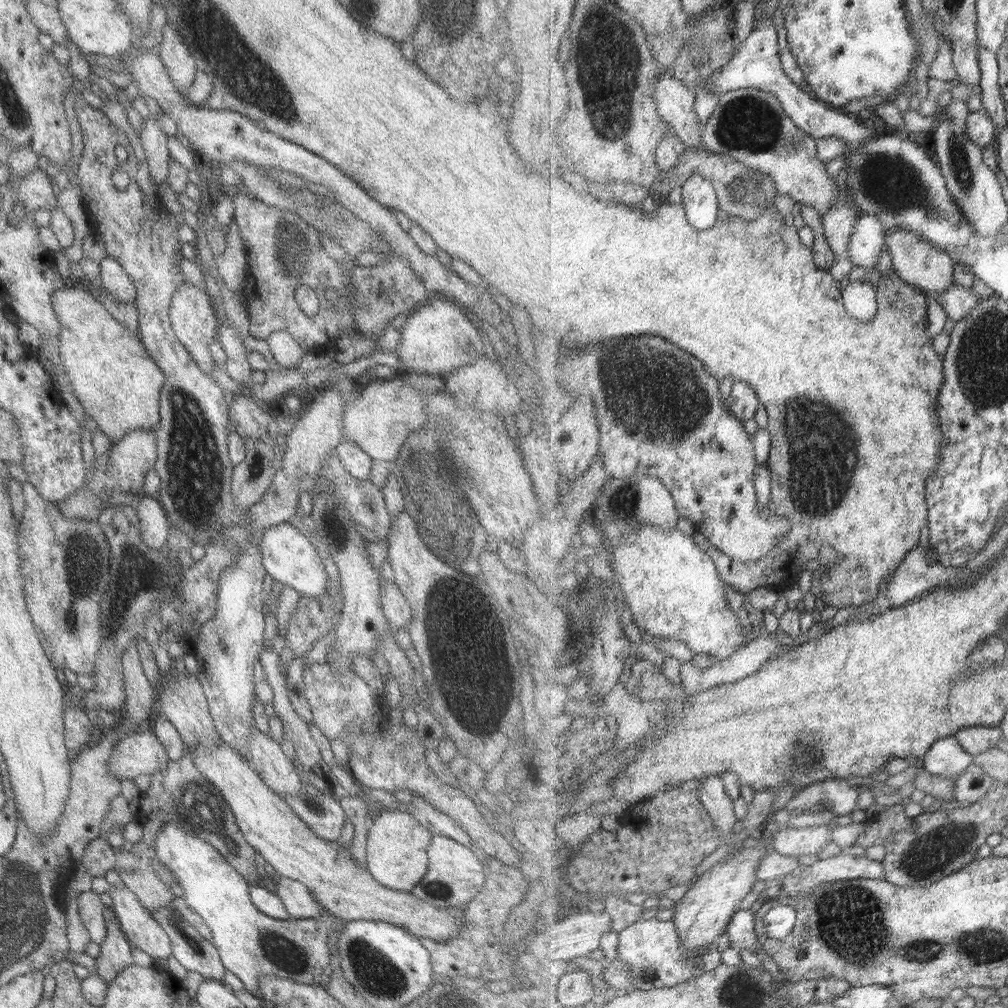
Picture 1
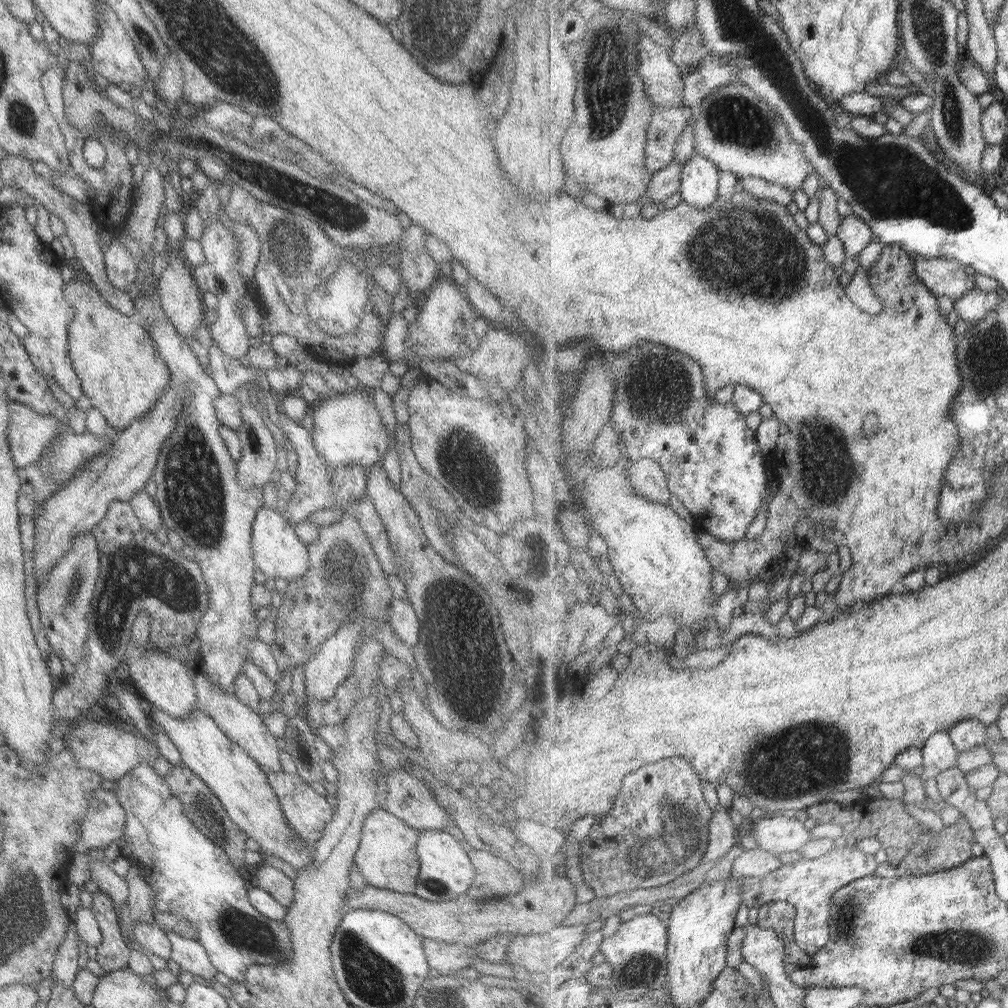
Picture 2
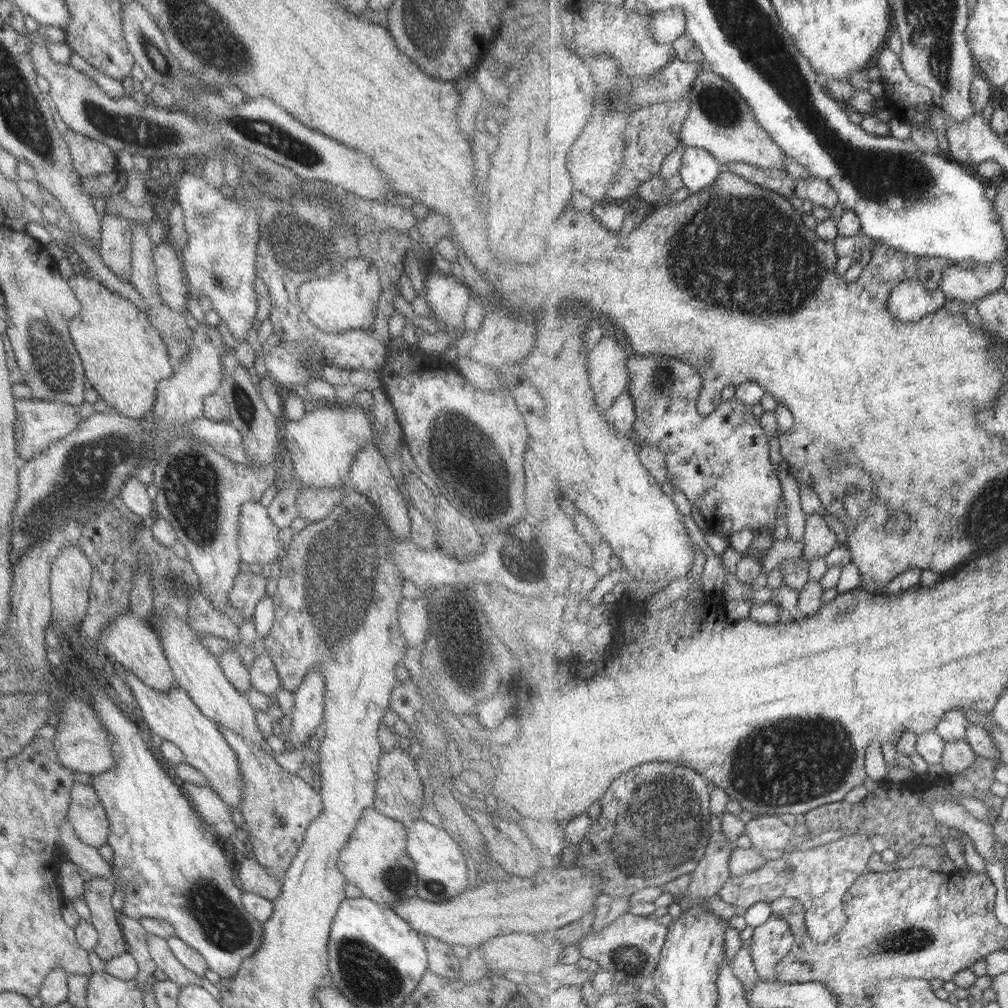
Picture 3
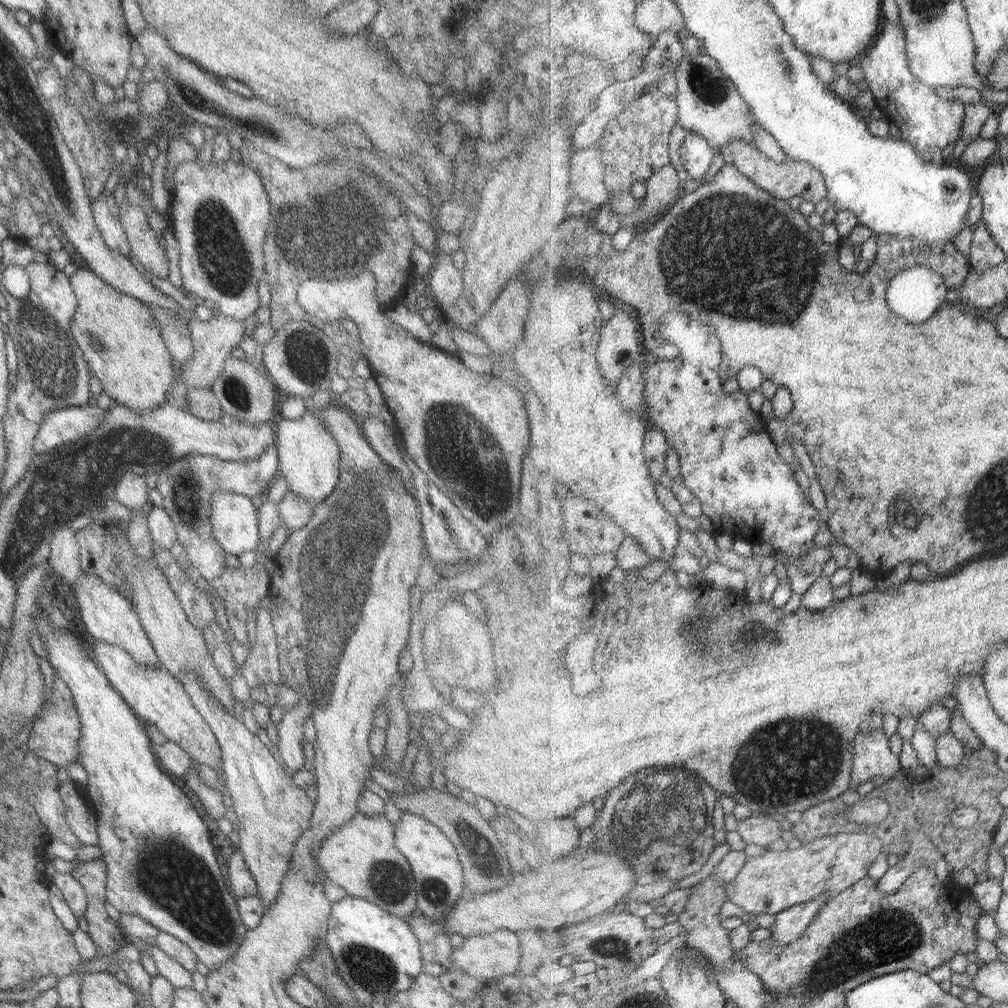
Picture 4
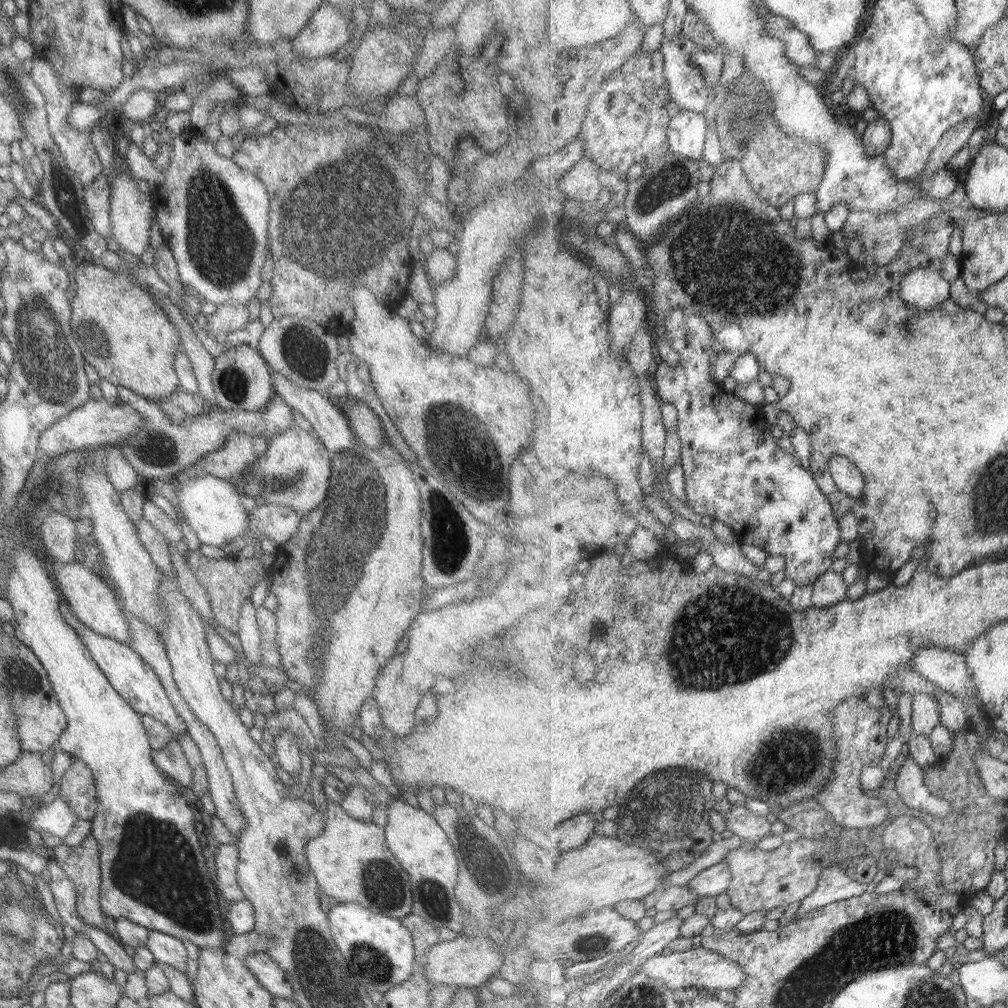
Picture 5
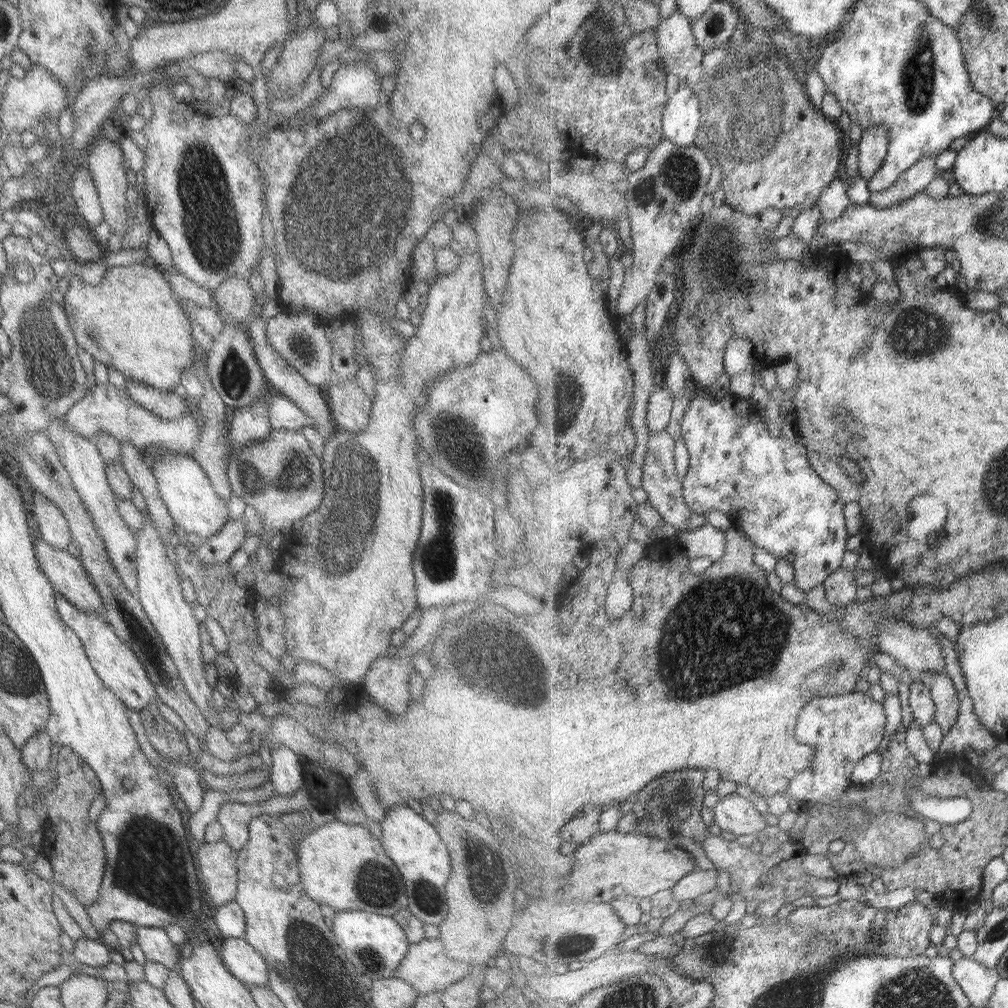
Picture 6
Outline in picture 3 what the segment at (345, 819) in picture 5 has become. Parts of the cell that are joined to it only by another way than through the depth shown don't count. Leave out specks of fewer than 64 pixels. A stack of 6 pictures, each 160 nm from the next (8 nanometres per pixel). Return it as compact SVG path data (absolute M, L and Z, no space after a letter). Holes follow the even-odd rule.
M369 807L362 810L353 832L339 851L337 866L347 884L354 884L362 897L380 905L416 897L414 866L405 850L405 828Z

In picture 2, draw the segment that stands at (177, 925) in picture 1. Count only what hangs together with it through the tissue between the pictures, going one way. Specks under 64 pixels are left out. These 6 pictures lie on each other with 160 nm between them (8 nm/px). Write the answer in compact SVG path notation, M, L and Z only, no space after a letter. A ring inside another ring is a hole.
M166 932L170 944L170 958L181 972L189 972L205 983L213 981L218 970L209 962L205 949L195 939L183 938L174 932Z

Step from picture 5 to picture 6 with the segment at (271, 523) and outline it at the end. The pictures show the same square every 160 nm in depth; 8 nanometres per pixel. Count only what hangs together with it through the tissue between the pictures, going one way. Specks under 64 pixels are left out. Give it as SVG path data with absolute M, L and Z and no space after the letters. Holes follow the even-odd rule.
M228 520L219 532L201 541L193 550L204 563L222 563L240 548L244 538L243 520Z

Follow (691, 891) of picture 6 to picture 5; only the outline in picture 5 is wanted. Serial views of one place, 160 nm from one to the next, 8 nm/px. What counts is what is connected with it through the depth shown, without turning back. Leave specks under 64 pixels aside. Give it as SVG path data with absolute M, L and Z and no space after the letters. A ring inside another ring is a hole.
M723 861L697 874L687 888L696 892L701 900L710 900L729 889L731 876L730 864Z

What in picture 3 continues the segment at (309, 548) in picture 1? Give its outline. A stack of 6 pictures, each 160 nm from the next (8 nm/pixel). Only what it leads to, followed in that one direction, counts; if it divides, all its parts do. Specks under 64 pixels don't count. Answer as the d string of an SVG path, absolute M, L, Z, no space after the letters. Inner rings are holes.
M246 502L239 509L236 545L242 563L271 564L279 562L285 549L279 543L279 529L258 502Z

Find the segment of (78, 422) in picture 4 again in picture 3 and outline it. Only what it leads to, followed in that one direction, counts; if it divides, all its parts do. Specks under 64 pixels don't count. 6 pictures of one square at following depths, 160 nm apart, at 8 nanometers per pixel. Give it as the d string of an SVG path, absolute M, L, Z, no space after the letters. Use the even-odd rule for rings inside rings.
M17 399L14 403L14 447L23 462L39 454L48 444L71 432L81 420L73 406L59 401L32 401Z

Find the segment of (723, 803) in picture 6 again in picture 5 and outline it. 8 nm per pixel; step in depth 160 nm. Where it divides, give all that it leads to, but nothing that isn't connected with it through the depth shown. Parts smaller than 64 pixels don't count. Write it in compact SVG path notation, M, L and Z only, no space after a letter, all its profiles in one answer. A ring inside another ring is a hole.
M744 805L732 806L732 809L724 814L728 822L728 830L739 836L743 841L755 843L771 835L771 822L763 816L756 816Z

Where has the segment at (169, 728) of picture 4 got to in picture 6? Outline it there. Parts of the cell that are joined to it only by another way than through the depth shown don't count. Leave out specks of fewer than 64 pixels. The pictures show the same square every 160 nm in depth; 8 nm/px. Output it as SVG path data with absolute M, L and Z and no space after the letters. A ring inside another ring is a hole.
M56 593L53 595L57 616L79 640L84 648L85 656L89 666L95 675L101 680L103 686L107 687L129 710L139 711L150 704L155 705L158 696L151 684L143 666L132 654L131 649L116 638L111 626L99 614L85 614L73 607L71 603Z

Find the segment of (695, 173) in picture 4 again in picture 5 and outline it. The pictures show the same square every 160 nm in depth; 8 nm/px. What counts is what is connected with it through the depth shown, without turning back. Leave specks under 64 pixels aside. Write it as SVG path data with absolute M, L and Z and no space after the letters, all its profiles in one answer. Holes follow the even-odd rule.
M680 111L667 129L670 151L701 162L707 138L707 120L702 114Z

